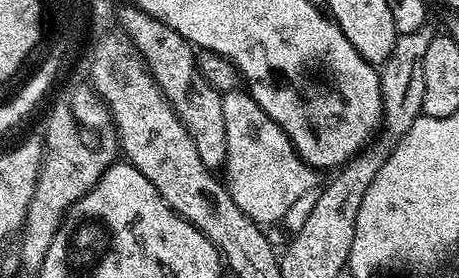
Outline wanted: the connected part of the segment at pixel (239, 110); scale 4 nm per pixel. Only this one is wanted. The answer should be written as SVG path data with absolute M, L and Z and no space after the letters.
M235 91L223 96L226 163L224 184L236 207L244 211L257 225L269 227L273 221L286 217L290 208L305 193L315 192L319 170L307 165L283 129L250 98L249 92Z

